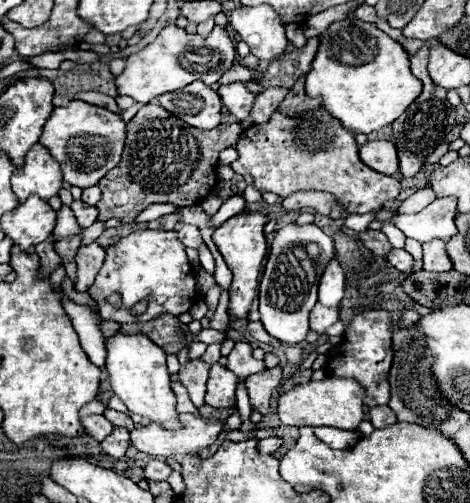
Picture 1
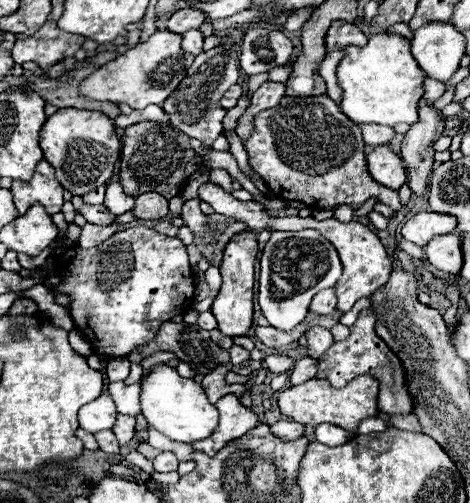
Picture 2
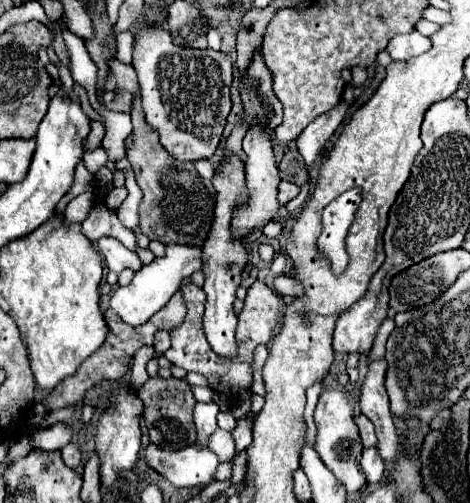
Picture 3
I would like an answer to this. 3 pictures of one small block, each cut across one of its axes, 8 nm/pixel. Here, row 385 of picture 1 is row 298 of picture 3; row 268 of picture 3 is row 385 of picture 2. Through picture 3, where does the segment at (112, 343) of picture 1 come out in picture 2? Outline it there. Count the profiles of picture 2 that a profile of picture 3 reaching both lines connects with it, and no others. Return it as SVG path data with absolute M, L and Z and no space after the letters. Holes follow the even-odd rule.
M158 364L154 370L142 376L140 406L146 422L176 442L204 440L214 432L218 424L218 412L214 404L208 402L202 386L194 380L178 376L178 372L166 364Z

